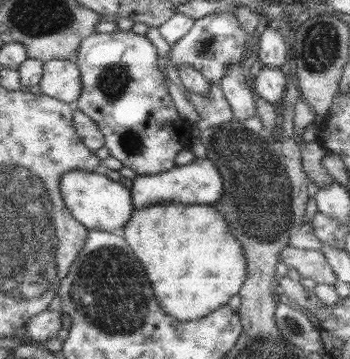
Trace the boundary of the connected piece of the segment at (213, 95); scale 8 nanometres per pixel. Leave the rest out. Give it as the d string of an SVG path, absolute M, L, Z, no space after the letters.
M209 82L206 95L194 95L194 93L190 93L185 89L182 91L182 94L192 104L199 118L206 121L207 126L218 126L223 122L234 119L230 106L224 99L218 83Z

